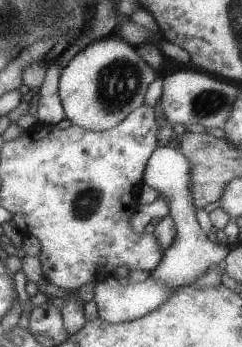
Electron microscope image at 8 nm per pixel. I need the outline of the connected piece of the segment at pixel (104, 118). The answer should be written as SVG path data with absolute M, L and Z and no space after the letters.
M112 34L95 40L73 56L62 69L58 93L66 119L72 124L105 131L117 127L131 111L144 104L149 85L158 77L159 73L139 57L134 46Z

